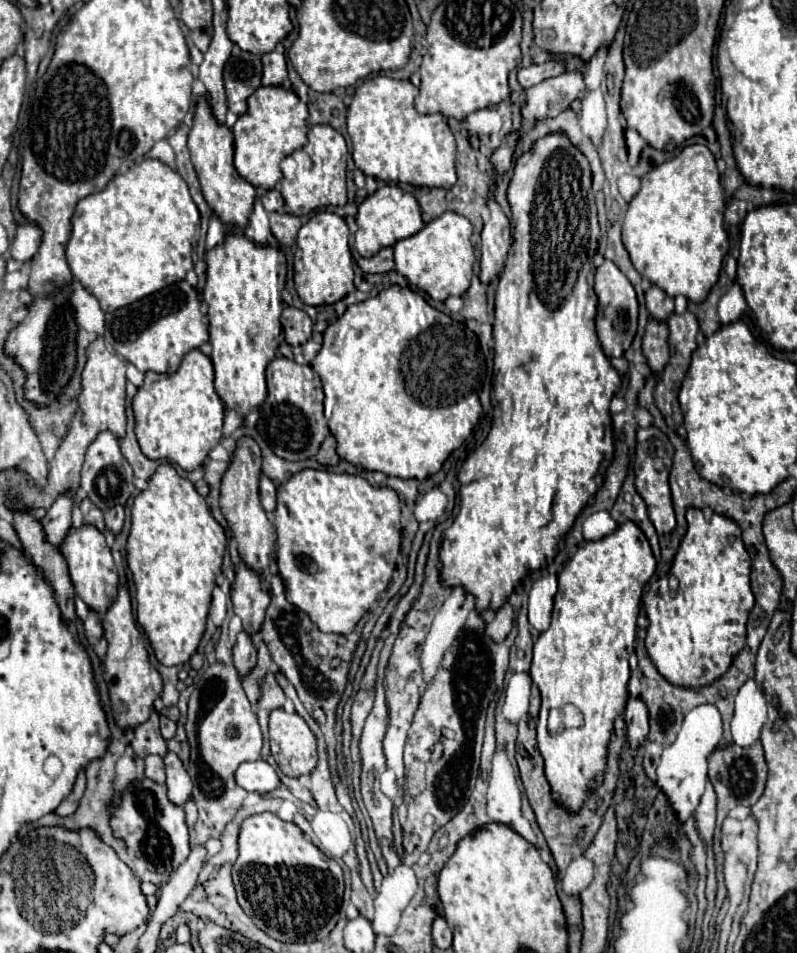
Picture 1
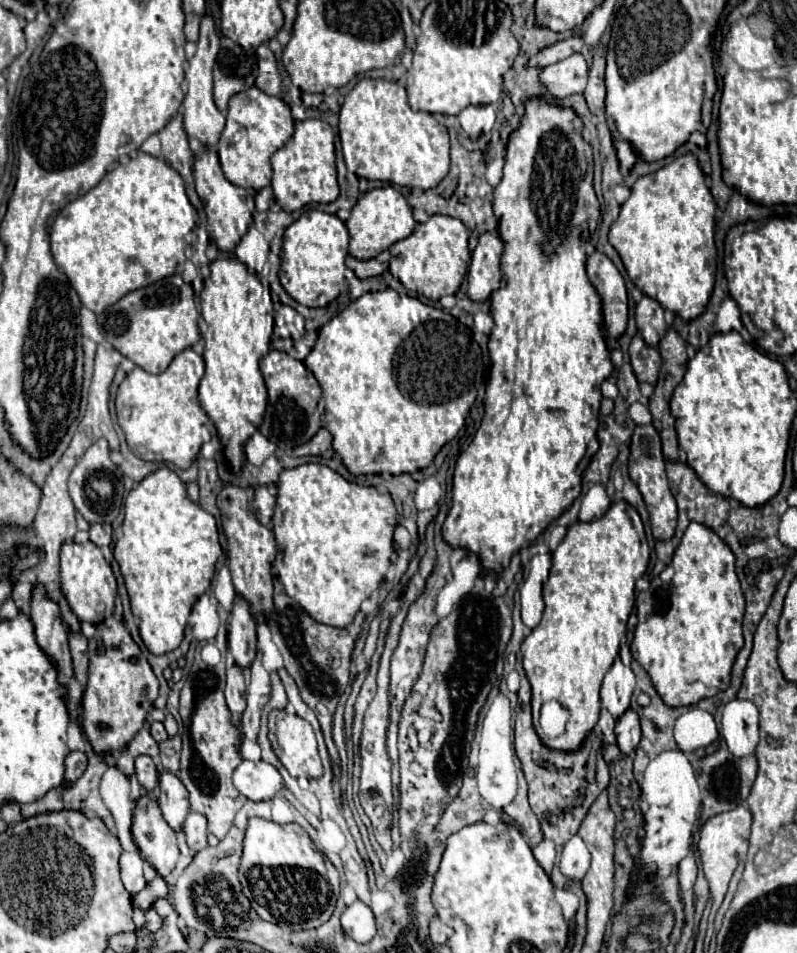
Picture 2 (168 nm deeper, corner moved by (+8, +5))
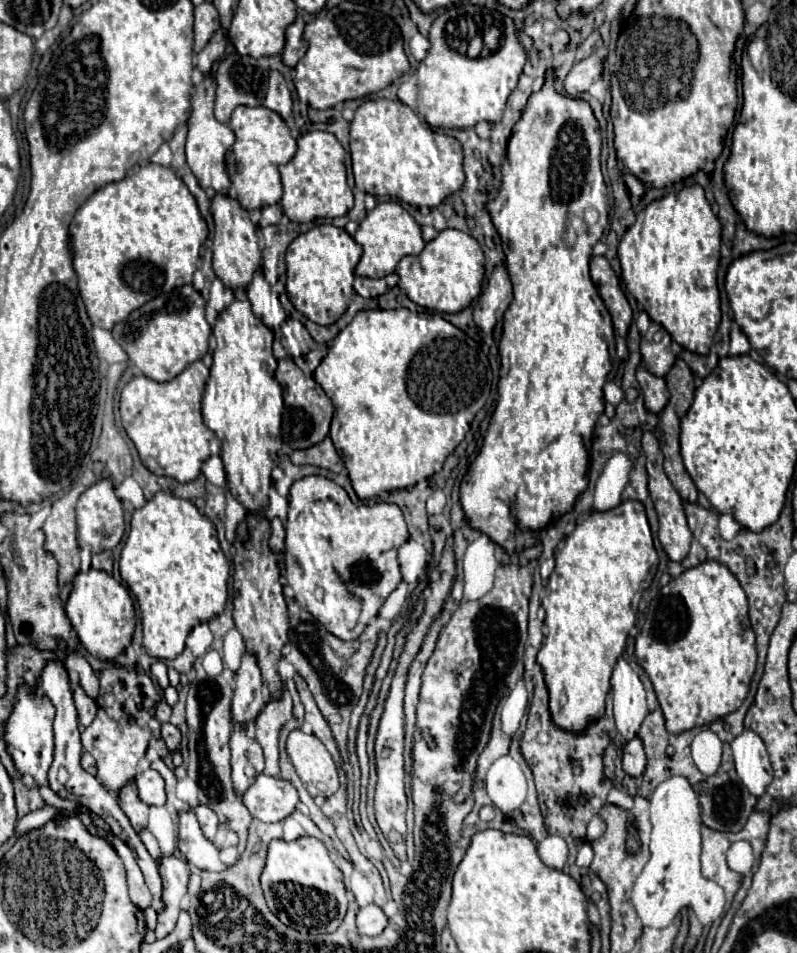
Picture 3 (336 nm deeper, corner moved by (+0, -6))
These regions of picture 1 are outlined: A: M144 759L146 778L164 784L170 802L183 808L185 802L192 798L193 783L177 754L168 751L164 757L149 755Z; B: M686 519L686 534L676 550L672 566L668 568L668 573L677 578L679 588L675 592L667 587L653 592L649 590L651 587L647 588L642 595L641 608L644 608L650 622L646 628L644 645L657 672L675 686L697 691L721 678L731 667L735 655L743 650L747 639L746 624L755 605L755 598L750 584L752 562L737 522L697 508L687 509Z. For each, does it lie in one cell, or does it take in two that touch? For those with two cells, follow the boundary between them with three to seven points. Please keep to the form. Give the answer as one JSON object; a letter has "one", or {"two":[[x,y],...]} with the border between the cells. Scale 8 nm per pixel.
{"A":{"two":[[164,757],[165,770],[164,783]]},"B":"one"}

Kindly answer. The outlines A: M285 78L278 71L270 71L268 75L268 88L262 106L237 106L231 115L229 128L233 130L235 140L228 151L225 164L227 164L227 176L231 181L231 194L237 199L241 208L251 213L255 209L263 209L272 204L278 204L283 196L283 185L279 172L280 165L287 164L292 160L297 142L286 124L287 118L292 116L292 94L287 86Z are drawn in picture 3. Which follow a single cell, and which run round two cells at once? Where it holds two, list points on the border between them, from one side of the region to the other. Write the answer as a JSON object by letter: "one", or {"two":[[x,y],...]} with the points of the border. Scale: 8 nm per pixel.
{"A":{"two":[[262,106],[264,105],[272,109],[284,121]]}}

